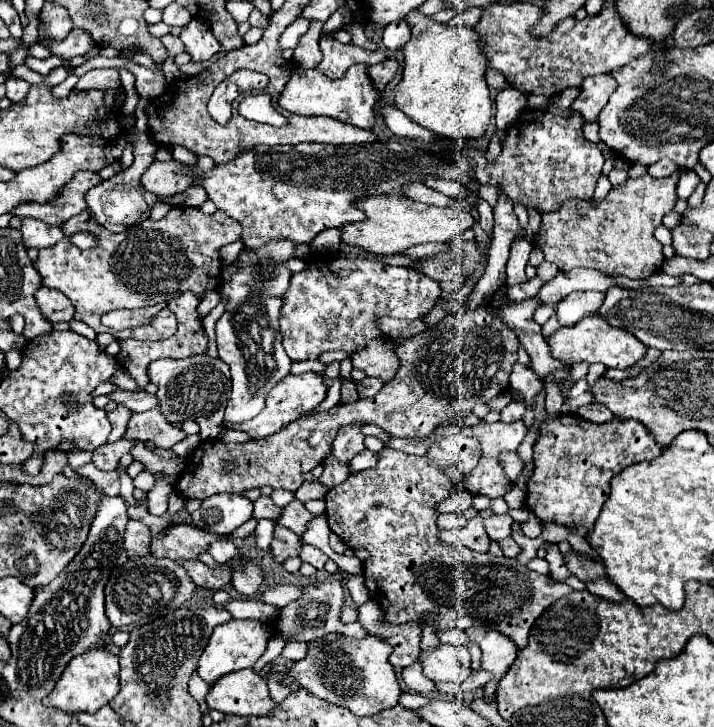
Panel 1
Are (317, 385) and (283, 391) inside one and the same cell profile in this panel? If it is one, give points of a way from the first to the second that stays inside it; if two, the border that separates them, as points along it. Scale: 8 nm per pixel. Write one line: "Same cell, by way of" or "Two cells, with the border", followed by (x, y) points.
Same cell, by way of (282, 388)

